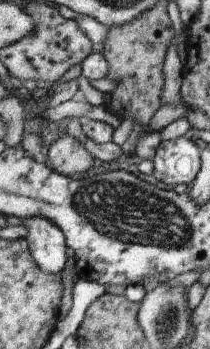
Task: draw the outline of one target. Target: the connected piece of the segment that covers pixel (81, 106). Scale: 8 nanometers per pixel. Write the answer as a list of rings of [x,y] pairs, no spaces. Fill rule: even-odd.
[[[77,93],[73,99],[60,103],[56,107],[50,107],[42,111],[42,119],[51,121],[50,124],[55,125],[55,122],[61,121],[64,118],[72,119],[73,117],[80,120],[95,120],[104,121],[112,128],[117,129],[122,124],[122,119],[118,119],[108,107],[100,105],[95,107],[88,103],[82,93]]]

